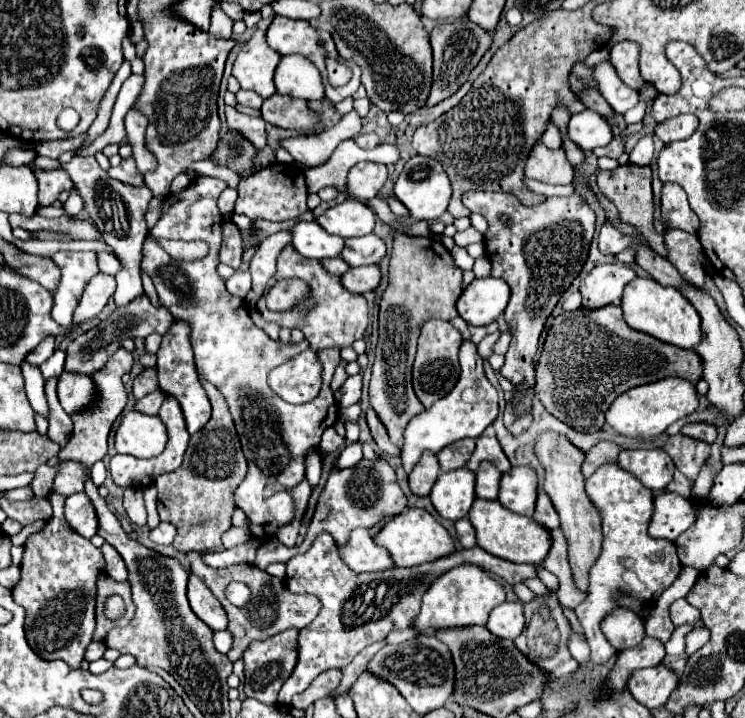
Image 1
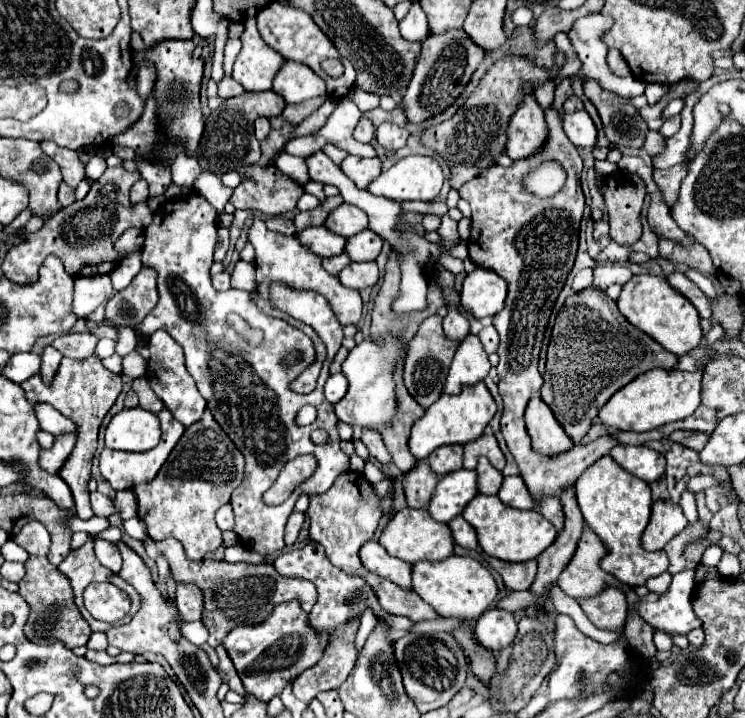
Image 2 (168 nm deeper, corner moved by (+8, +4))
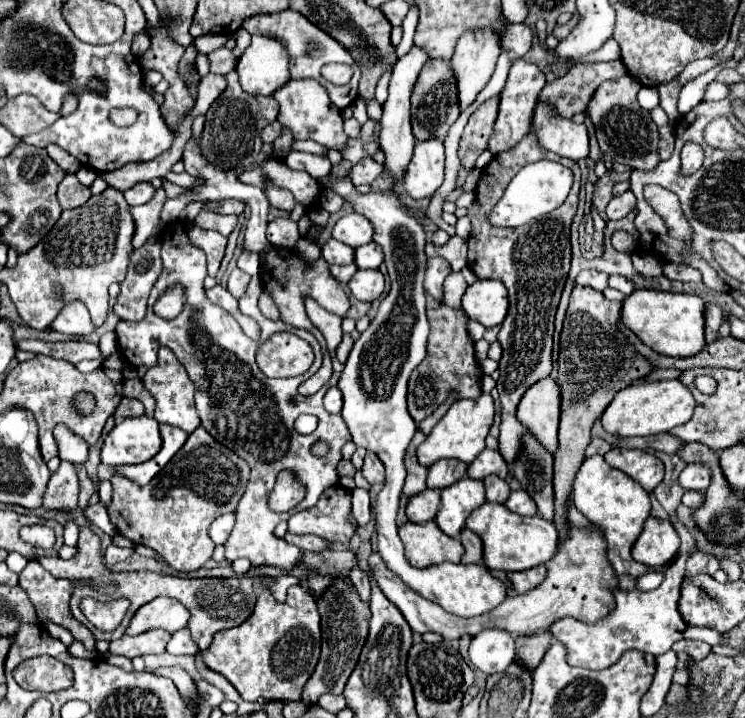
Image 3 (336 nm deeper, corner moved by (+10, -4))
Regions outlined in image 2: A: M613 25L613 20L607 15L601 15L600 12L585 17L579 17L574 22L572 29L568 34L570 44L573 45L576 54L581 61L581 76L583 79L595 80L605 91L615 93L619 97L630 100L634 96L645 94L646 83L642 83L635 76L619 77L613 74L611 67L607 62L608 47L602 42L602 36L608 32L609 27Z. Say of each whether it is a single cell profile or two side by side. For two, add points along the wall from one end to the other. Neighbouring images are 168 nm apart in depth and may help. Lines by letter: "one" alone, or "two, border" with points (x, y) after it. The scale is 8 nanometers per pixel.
A: one

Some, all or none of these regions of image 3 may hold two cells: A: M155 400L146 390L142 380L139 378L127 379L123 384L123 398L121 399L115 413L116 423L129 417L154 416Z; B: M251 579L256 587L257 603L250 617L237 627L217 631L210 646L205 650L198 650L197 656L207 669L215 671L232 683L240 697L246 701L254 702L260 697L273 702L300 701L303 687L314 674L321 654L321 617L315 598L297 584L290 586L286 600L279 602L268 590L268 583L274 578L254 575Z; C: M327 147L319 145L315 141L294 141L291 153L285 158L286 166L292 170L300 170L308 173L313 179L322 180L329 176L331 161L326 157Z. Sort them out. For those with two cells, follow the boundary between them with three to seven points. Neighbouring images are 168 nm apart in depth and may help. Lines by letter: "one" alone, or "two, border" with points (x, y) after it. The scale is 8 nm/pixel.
A: two, border (123, 397), (137, 398), (144, 407), (145, 413)
B: one
C: two, border (291, 150), (295, 149), (325, 156)

